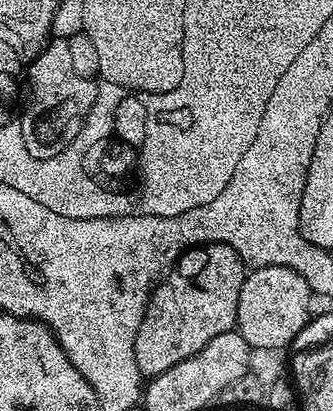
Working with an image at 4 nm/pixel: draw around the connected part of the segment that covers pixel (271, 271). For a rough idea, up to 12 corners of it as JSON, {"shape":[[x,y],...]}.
{"shape":[[253,268],[235,331],[287,349],[313,315],[306,278]]}

